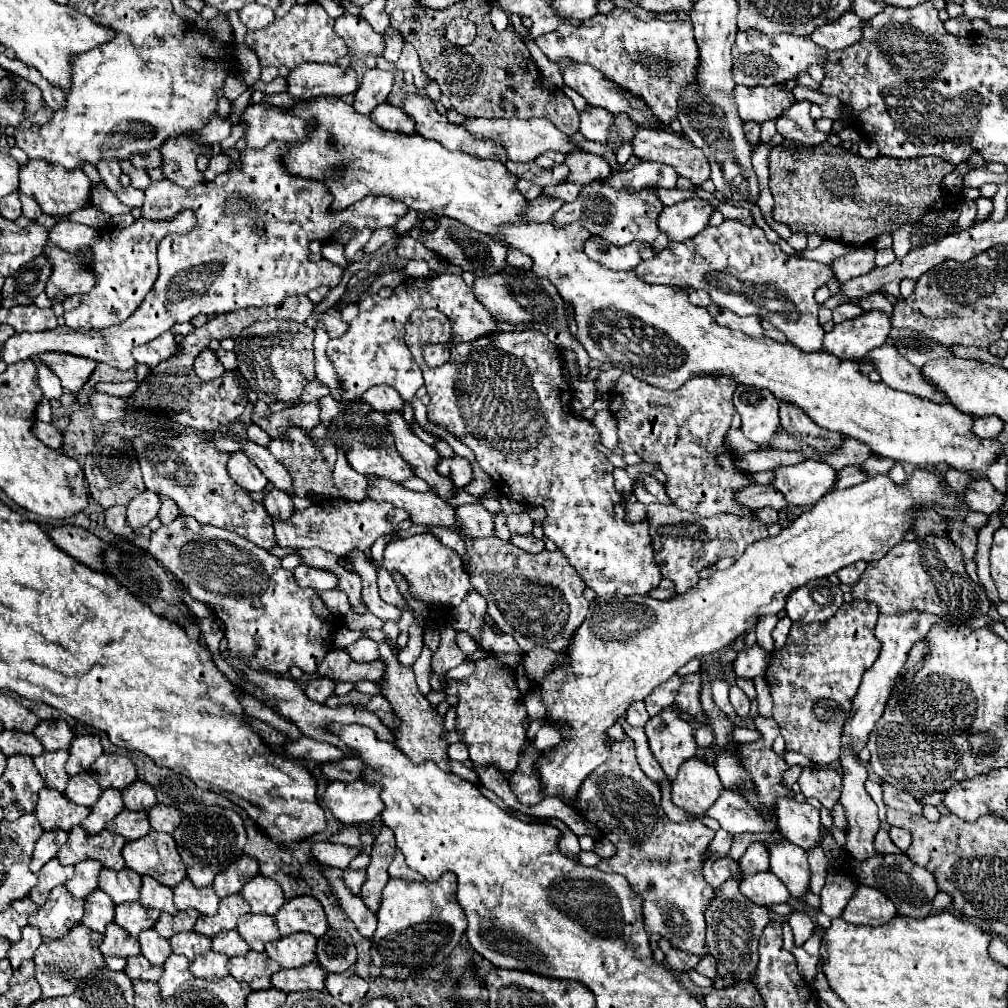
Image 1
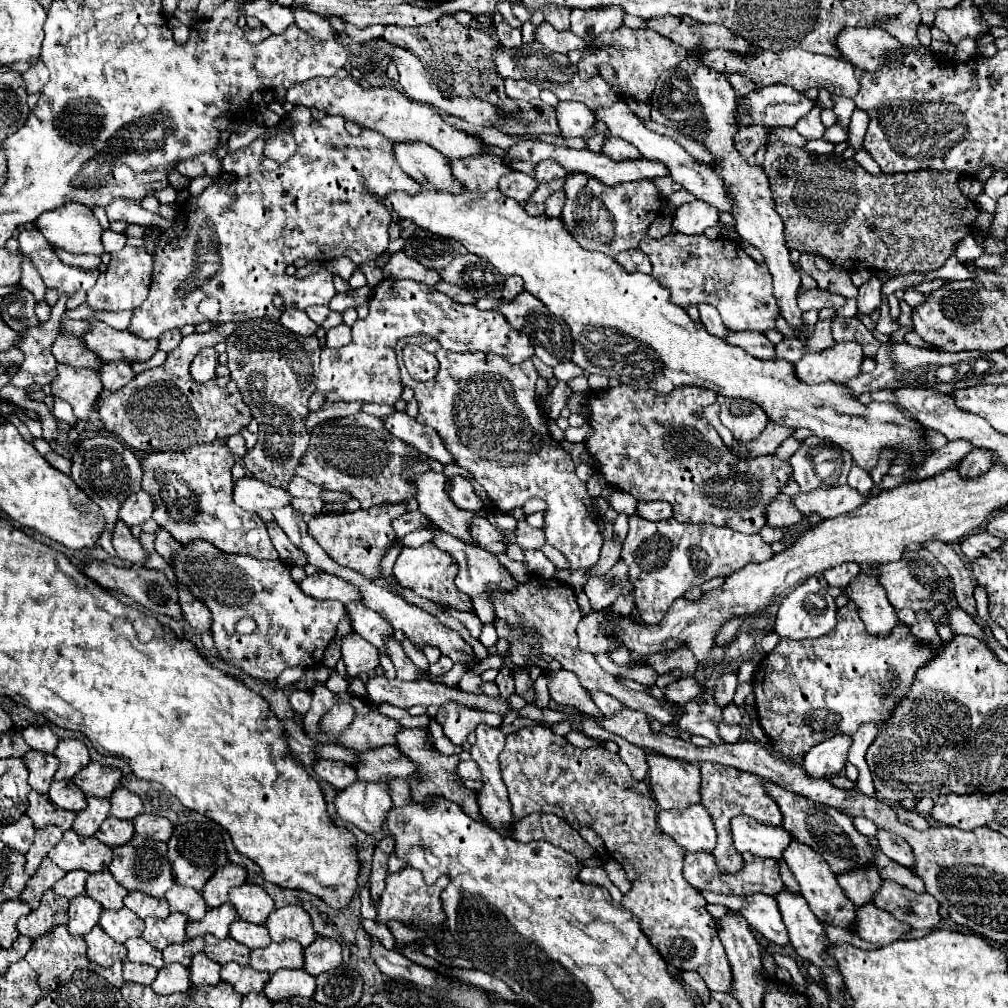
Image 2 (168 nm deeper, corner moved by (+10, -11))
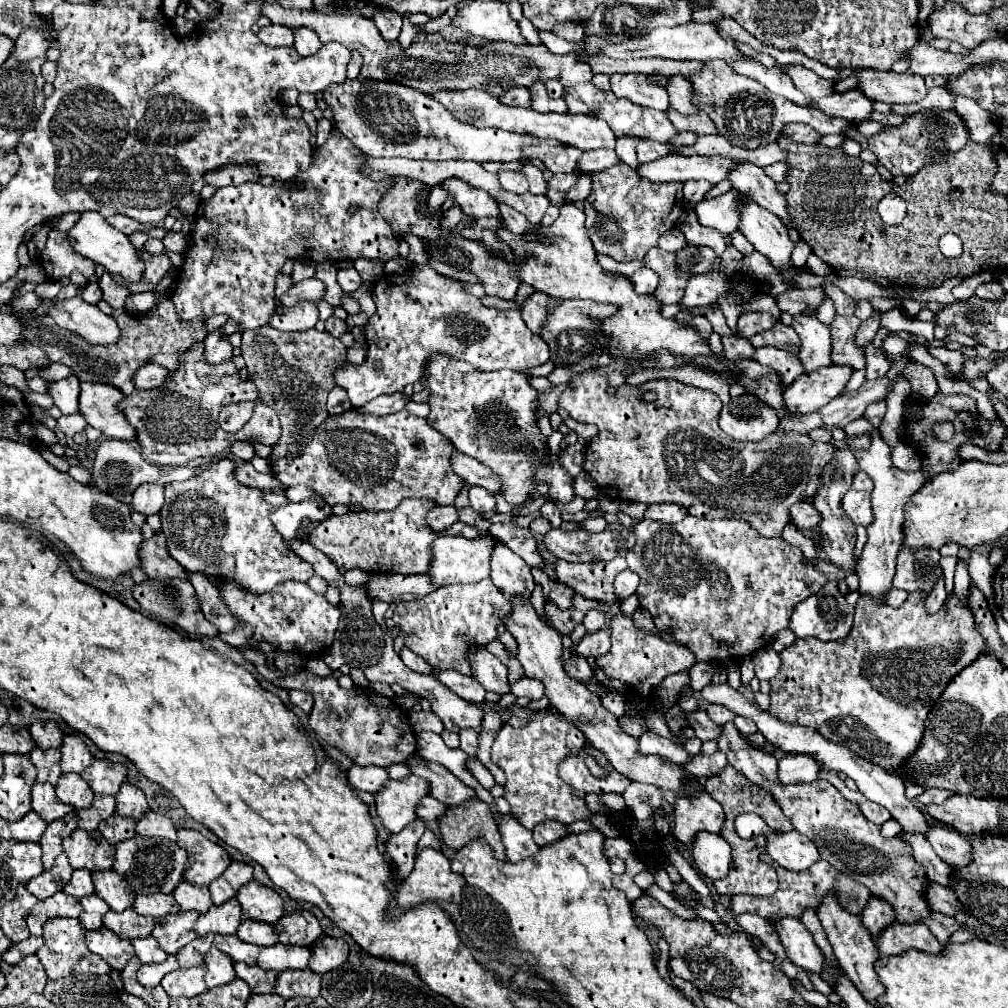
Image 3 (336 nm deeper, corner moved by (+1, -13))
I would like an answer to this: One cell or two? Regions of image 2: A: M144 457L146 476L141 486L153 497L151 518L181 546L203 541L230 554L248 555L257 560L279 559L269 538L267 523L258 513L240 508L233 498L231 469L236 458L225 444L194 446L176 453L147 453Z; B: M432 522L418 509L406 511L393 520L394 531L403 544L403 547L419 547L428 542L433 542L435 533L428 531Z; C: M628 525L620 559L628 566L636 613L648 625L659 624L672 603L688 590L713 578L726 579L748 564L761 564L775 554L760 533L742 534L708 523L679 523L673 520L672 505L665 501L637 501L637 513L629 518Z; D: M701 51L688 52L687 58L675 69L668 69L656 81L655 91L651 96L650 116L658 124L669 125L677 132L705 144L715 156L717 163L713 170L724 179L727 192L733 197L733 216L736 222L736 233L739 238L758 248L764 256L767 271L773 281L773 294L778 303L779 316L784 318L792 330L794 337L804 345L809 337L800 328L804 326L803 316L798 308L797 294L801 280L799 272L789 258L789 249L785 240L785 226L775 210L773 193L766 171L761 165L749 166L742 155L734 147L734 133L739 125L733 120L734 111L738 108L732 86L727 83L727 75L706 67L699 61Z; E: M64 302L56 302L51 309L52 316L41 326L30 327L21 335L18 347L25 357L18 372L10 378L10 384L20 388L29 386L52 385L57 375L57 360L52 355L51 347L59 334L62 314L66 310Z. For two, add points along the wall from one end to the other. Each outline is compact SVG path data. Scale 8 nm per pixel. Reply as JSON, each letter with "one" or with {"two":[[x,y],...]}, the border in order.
{"A":"one","B":{"two":[[427,529],[415,529],[399,539]]},"C":{"two":[[636,513],[652,521],[672,520]]},"D":"one","E":"one"}

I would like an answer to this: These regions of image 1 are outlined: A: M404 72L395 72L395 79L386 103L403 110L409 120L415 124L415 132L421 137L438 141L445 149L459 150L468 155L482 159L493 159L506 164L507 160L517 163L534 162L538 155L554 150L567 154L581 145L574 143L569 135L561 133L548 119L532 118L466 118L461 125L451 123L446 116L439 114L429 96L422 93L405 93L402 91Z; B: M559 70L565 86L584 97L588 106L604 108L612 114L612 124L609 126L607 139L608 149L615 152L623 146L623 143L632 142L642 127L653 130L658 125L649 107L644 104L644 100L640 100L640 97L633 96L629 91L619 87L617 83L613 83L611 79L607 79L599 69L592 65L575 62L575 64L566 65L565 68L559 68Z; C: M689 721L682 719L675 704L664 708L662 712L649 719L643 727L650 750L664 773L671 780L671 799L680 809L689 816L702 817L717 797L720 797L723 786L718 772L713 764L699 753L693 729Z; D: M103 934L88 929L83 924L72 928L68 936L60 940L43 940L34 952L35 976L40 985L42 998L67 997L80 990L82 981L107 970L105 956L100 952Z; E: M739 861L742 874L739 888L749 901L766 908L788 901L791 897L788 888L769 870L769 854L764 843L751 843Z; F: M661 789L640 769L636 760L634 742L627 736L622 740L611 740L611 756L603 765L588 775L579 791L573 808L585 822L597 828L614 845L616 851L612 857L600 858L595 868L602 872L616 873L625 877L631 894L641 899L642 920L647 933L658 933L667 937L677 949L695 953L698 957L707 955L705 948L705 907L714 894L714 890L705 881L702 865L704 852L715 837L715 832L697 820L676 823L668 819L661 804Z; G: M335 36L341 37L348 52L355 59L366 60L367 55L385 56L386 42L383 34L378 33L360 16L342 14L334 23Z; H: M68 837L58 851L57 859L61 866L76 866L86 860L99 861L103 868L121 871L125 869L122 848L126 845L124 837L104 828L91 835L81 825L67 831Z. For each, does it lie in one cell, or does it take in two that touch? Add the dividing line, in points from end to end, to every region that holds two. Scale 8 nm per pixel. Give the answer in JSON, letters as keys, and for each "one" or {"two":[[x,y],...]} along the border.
{"A":{"two":[[460,125],[476,139],[494,140],[504,149],[507,159]]},"B":{"two":[[612,114],[626,113],[641,127]]},"C":{"two":[[698,753],[687,758],[679,766],[675,777],[671,780]]},"D":"one","E":{"two":[[769,870],[755,872],[742,877]]},"F":"one","G":"one","H":"one"}

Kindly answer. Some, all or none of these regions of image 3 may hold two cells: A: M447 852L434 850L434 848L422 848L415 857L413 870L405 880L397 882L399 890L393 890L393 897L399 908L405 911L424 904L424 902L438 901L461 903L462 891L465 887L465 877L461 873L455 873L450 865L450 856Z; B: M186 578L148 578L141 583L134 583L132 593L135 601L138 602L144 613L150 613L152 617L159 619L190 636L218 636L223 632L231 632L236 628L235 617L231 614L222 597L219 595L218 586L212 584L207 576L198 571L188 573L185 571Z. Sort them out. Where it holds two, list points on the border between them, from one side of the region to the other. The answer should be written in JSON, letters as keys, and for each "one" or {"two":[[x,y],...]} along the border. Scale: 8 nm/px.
{"A":"one","B":{"two":[[185,579],[194,590],[200,612],[219,632]]}}

